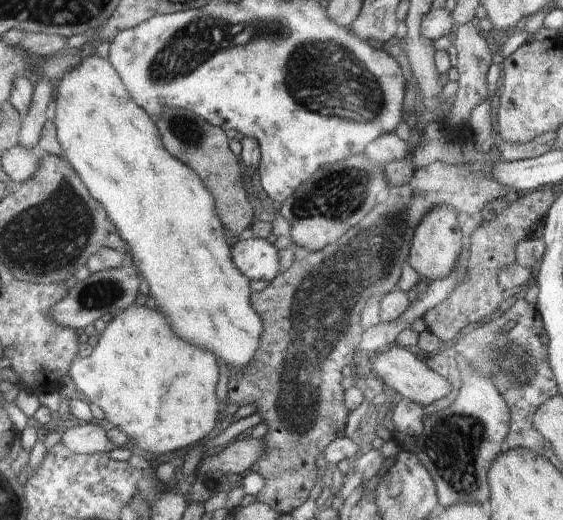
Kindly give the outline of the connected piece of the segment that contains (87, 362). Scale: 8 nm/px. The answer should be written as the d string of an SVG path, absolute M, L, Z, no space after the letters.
M129 306L121 314L113 317L106 328L95 339L92 354L81 357L77 354L69 366L69 376L76 390L85 394L93 404L97 404L105 414L104 424L107 427L118 427L133 440L139 448L151 454L174 452L183 454L188 446L197 445L215 428L218 419L225 409L215 394L219 380L219 366L213 354L197 350L185 340L177 338L167 318L143 306Z

